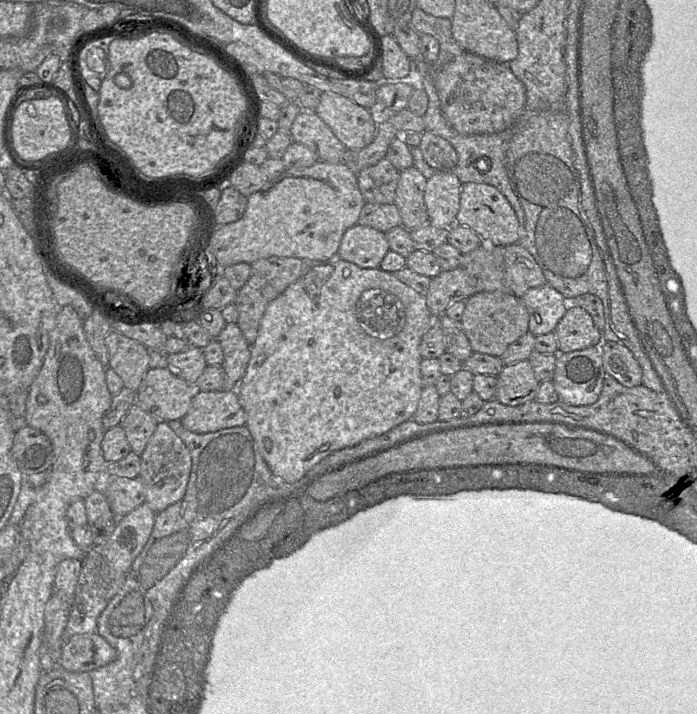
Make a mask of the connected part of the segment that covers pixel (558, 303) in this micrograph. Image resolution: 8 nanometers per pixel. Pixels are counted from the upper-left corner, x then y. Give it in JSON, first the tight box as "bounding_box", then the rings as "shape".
{"bounding_box":[522,284,568,336],"shape":[[[549,284],[529,289],[522,297],[529,312],[529,330],[534,336],[555,332],[567,311],[568,301]]]}

